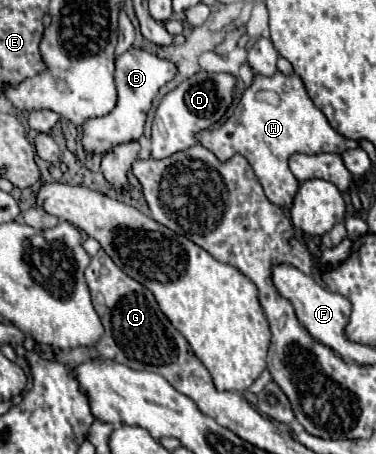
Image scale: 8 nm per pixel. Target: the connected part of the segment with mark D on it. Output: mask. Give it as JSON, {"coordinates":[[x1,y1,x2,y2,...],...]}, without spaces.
{"coordinates":[[196,73,170,91,156,109,152,123,152,157,164,159,198,143,198,133,218,123,234,101,236,77,230,73]]}

